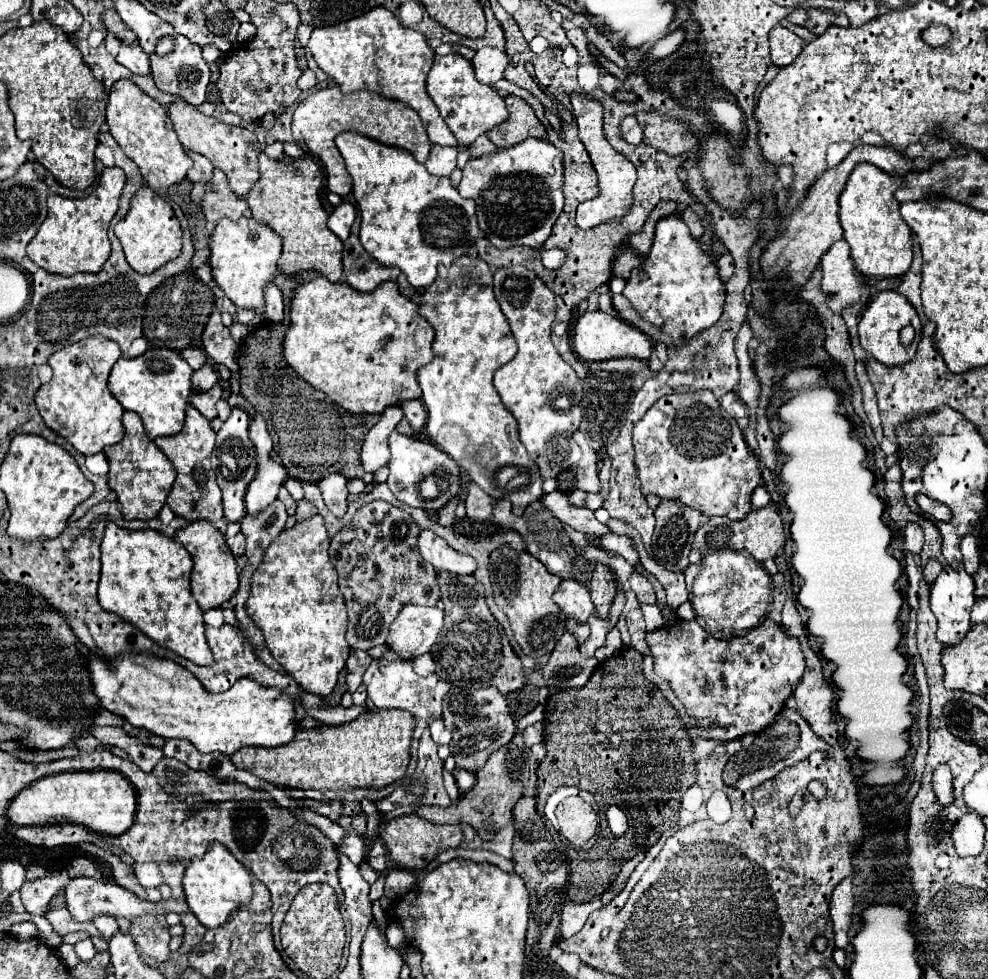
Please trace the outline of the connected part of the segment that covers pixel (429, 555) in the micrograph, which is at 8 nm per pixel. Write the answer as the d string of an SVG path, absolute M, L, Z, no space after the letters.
M423 530L419 536L419 552L421 556L433 564L437 572L453 572L453 574L473 574L477 568L477 560L469 554L461 554L453 550L441 536L431 530Z

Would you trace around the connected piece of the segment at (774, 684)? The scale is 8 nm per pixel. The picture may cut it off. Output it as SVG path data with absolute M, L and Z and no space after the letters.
M769 618L745 636L731 640L713 638L695 620L677 620L649 632L647 644L655 658L655 674L671 684L691 718L697 720L701 734L721 742L759 732L773 724L805 670L799 640L783 632Z

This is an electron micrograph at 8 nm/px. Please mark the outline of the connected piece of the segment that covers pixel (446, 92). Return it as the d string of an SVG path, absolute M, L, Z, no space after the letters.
M459 54L435 56L435 64L427 78L427 92L435 100L445 124L451 128L461 146L473 144L477 136L487 134L491 128L499 126L509 118L503 98L491 86L481 84L475 78L473 64Z

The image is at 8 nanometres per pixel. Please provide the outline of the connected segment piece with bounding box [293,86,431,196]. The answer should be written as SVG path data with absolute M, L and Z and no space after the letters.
M329 86L325 90L319 90L319 92L307 96L295 110L293 136L297 142L305 144L315 158L321 160L321 166L327 176L327 188L339 196L347 196L351 192L351 176L335 146L335 136L341 134L343 130L357 130L357 132L379 142L385 142L389 146L405 148L421 164L425 164L425 160L429 158L431 142L427 138L425 126L423 126L419 114L413 108L409 108L407 104L403 104L399 100L389 100L377 92L367 92L367 90L359 90L353 94L343 94L339 90L339 86Z

